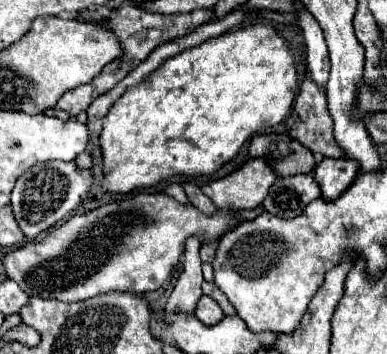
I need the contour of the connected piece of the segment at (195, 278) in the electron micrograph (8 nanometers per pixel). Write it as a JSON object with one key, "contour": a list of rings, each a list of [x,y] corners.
{"contour":[[[195,236],[187,238],[185,252],[183,252],[183,268],[181,268],[177,284],[169,296],[169,302],[165,306],[165,310],[169,314],[173,314],[173,312],[195,312],[195,306],[197,306],[199,298],[203,296],[201,294],[203,274],[201,274],[199,248],[201,248],[201,242]]]}

